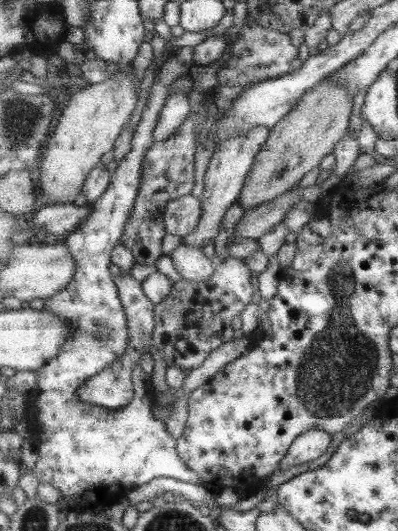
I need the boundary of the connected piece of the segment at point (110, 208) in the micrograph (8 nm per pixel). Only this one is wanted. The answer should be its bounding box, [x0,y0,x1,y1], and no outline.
[26,46,200,512]

